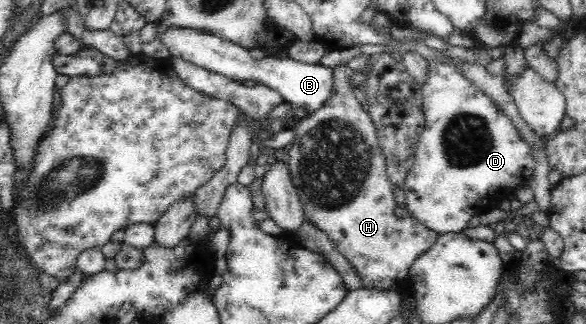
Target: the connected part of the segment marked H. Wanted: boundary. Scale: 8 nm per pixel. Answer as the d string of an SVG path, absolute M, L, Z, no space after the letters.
M347 61L338 62L333 68L333 92L329 99L295 126L296 140L290 148L288 166L291 182L302 201L305 220L326 233L334 249L356 269L356 275L360 277L360 288L401 291L401 284L409 276L410 266L422 253L428 252L439 235L412 216L400 219L394 215L396 204L394 189L386 172L387 162L379 146L372 118L358 103L346 80L349 72Z

